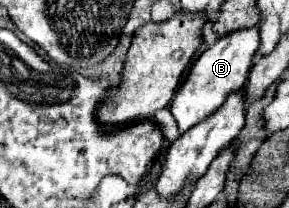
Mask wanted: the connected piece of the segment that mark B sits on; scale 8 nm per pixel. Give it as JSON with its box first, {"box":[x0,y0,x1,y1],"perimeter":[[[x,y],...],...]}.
{"box":[171,26,261,132],"perimeter":[[[259,26],[253,28],[241,28],[231,34],[221,36],[213,46],[209,46],[193,64],[189,70],[185,82],[175,92],[175,98],[171,102],[171,112],[179,124],[179,132],[187,132],[191,126],[199,124],[207,116],[211,116],[229,96],[229,92],[239,90],[245,86],[249,78],[249,70],[253,66],[253,58],[259,50],[261,38],[259,38]]]}

